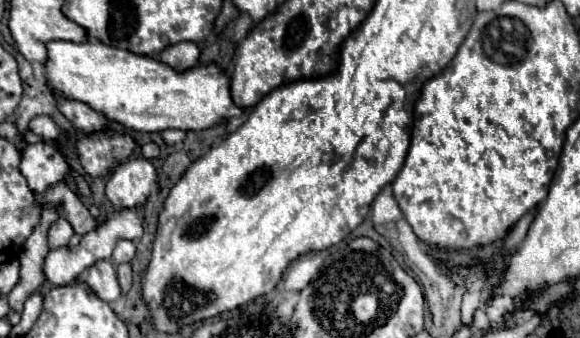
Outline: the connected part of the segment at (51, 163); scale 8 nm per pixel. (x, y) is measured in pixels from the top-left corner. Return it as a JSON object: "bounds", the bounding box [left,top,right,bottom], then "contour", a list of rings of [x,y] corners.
{"bounds":[19,141,69,193],"contour":[[[39,141],[21,151],[19,169],[33,193],[45,193],[65,177],[69,165],[55,145]]]}

